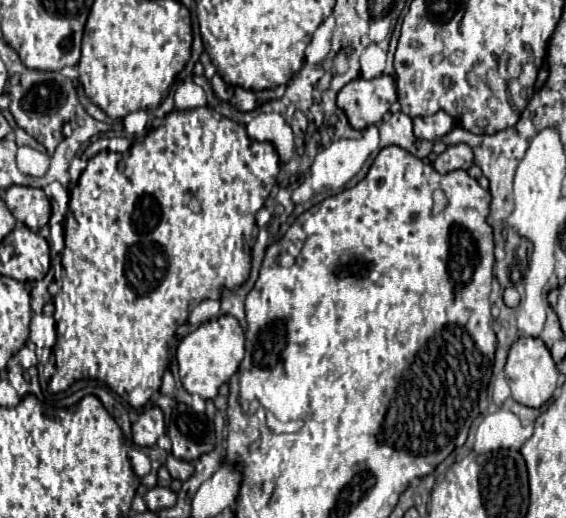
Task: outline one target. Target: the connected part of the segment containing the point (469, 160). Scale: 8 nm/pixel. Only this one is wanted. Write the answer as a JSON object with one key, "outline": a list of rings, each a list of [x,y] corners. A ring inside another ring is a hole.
{"outline":[[[458,143],[448,147],[438,159],[434,161],[434,169],[438,173],[450,173],[456,169],[470,169],[474,163],[474,153],[466,143]]]}

